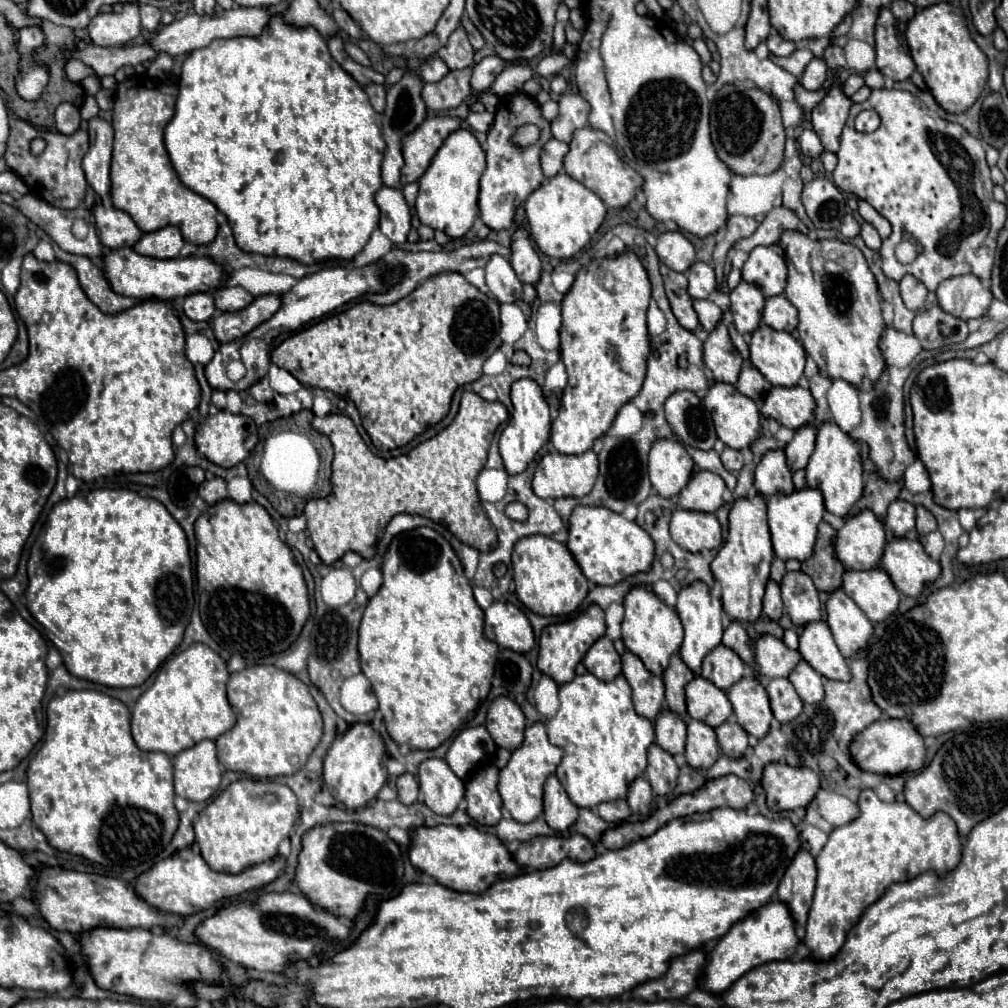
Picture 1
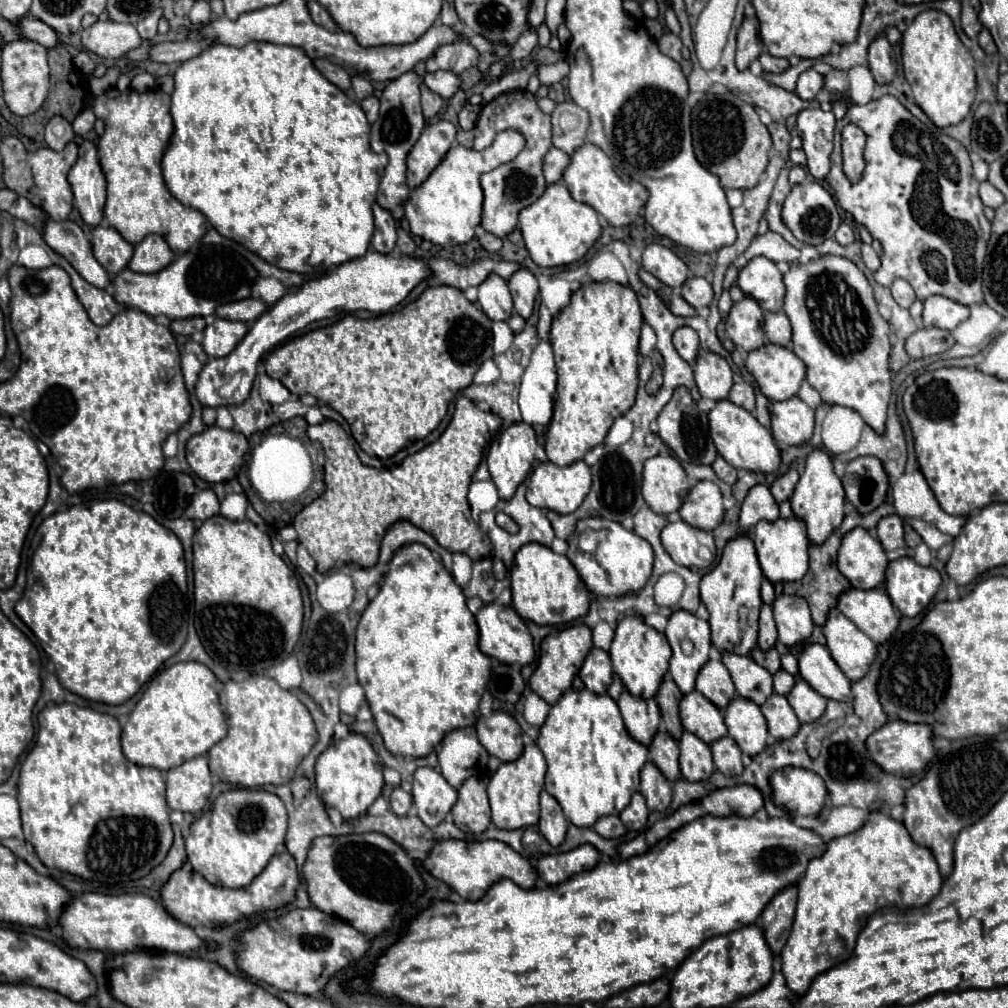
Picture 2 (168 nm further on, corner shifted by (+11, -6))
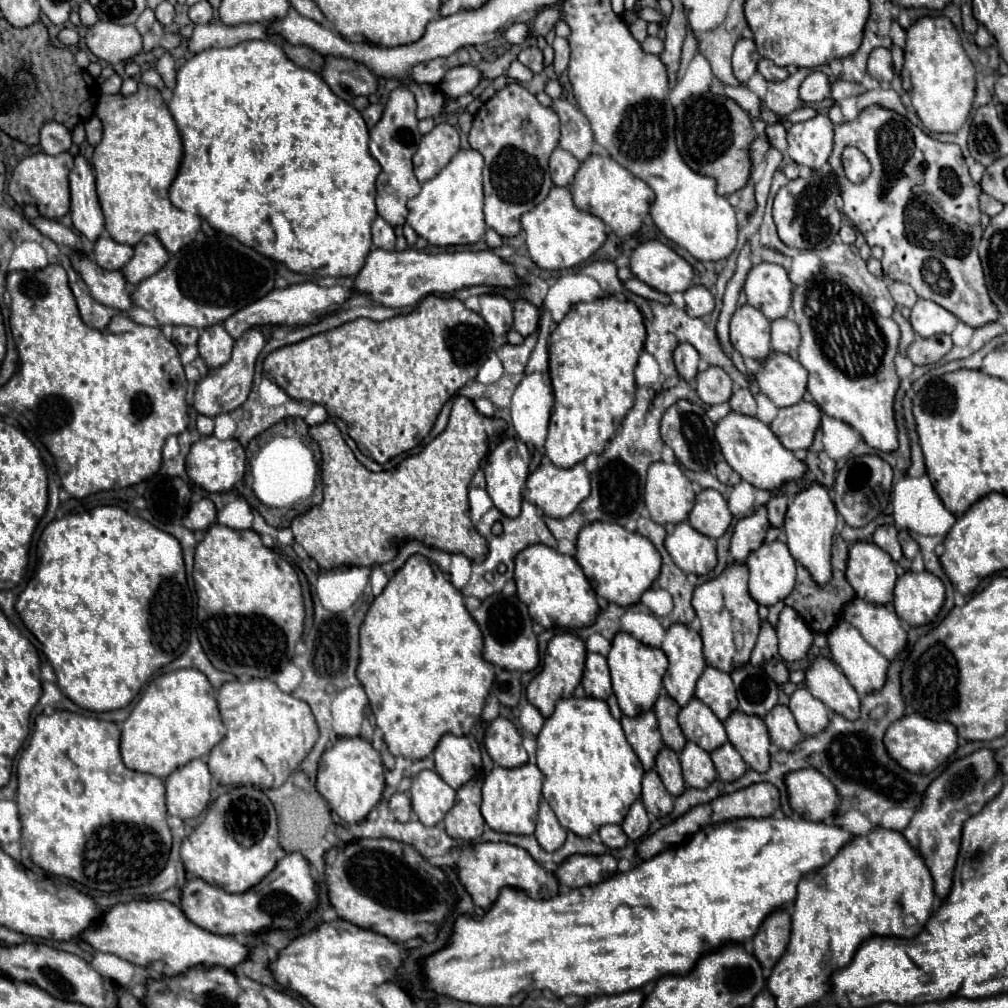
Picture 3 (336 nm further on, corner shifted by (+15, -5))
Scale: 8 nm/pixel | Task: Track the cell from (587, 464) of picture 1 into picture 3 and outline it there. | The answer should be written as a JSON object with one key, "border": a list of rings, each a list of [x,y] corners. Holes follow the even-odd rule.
{"border":[[[543,462],[533,474],[529,474],[523,490],[523,498],[533,506],[537,506],[545,516],[565,518],[589,496],[589,492],[591,492],[589,472],[585,470],[583,464],[575,464],[571,468],[557,468],[551,462]]]}

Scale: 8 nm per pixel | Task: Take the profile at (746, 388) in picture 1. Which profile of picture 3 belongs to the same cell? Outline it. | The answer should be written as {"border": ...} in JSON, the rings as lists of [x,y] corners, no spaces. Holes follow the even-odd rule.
{"border":[[[735,388],[729,404],[731,404],[731,410],[733,410],[733,412],[747,414],[747,416],[753,416],[755,410],[757,410],[755,398],[753,398],[753,394],[751,394],[749,388]]]}

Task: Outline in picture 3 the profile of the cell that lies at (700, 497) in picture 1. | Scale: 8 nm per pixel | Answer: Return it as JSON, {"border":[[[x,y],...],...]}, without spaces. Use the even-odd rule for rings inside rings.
{"border":[[[705,488],[695,496],[693,510],[689,512],[689,524],[709,538],[719,538],[731,524],[731,512],[727,502],[717,490]]]}

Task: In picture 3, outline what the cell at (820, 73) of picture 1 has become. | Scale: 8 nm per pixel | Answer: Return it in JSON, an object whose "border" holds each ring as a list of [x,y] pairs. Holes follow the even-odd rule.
{"border":[[[811,72],[799,88],[799,96],[803,102],[821,102],[829,96],[829,78],[823,72]]]}

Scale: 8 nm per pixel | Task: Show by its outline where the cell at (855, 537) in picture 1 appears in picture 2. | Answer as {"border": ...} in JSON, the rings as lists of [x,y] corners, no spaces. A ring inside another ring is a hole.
{"border":[[[857,527],[849,531],[839,549],[839,571],[849,579],[851,587],[873,589],[885,583],[887,555],[877,539],[873,539],[865,529]]]}

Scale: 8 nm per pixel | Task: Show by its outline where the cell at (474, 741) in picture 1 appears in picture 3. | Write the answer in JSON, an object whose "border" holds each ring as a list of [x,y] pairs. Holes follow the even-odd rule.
{"border":[[[445,734],[433,750],[435,772],[457,790],[481,770],[481,750],[471,734]]]}

